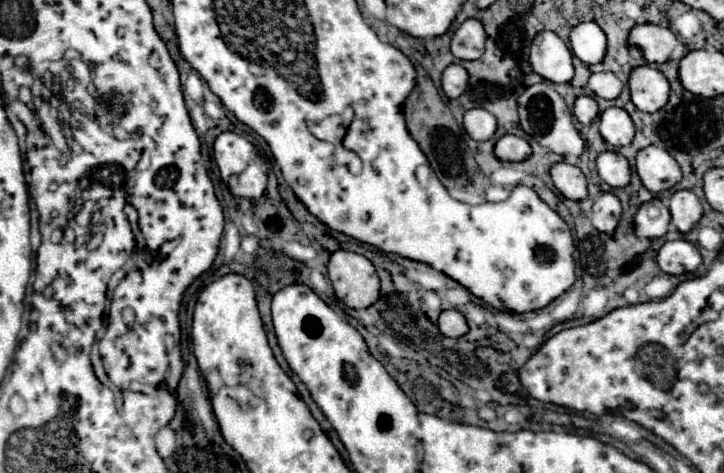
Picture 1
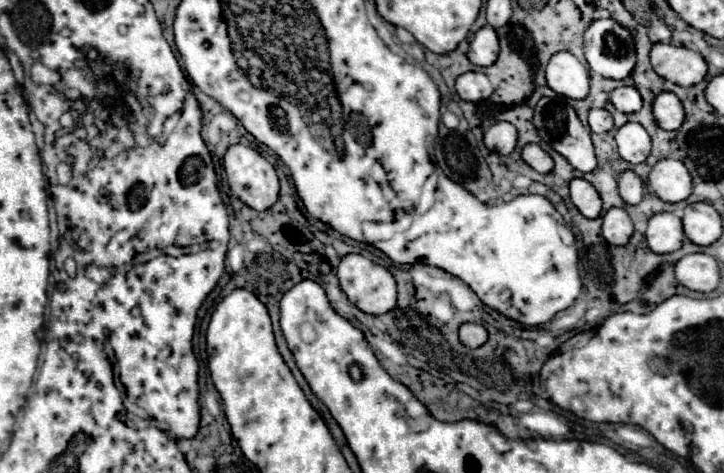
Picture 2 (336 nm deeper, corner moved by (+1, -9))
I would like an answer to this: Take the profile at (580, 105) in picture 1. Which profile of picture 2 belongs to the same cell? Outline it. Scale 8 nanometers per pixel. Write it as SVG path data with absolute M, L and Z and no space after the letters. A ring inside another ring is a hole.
M592 108L588 114L588 124L590 124L592 132L608 132L614 128L614 120L612 120L610 112L604 108Z

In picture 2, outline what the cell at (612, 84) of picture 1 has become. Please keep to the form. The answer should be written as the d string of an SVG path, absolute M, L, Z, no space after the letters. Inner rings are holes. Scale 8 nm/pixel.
M622 86L610 92L610 102L618 112L632 114L642 108L642 96L634 86Z

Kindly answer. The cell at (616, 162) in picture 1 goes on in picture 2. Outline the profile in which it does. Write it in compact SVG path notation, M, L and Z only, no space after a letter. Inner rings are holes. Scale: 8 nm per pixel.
M626 170L622 176L620 176L620 182L618 182L618 188L620 188L620 196L626 204L638 204L642 200L642 194L644 194L644 184L640 180L638 174L634 174L632 170Z

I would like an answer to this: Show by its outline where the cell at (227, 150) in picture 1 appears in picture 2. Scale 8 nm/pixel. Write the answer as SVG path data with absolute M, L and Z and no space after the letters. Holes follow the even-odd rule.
M242 144L230 146L224 156L224 170L226 170L232 194L238 196L246 206L262 212L262 210L268 210L276 202L278 192L280 192L278 174L274 170L274 166L266 158L262 158L256 150L242 146Z

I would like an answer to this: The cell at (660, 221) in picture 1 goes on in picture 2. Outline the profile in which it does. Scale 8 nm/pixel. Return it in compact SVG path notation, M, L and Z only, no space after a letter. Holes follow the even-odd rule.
M672 212L654 214L648 222L646 242L648 242L650 250L656 254L670 254L670 252L680 250L680 246L684 242L682 220L678 216L674 216Z

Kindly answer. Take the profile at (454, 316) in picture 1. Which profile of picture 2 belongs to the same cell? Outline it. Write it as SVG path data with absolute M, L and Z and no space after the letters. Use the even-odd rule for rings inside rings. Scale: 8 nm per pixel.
M462 324L460 326L460 340L468 348L480 348L488 340L488 332L482 324Z

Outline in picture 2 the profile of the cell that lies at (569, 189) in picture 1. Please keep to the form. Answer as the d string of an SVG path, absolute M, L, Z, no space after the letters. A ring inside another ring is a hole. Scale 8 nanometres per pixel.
M574 178L570 182L570 196L574 206L586 216L586 218L598 218L602 212L602 200L596 188L584 180L584 178Z

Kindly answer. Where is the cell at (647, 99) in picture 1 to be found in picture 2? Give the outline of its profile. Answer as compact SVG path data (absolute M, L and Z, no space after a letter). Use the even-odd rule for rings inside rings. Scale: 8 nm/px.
M662 92L654 100L652 108L654 108L654 118L662 130L680 130L680 126L684 124L686 118L684 106L676 94Z

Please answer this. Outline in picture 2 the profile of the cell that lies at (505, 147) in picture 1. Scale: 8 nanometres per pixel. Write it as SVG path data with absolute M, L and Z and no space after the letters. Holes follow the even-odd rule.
M528 144L522 150L522 158L528 166L532 166L540 174L548 174L554 168L554 160L550 158L548 152L544 152L538 144Z

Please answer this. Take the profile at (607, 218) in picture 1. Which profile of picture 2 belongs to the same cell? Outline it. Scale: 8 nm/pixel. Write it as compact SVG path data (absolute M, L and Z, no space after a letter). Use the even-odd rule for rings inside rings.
M610 208L604 216L602 236L612 246L624 246L634 234L634 224L624 208Z

